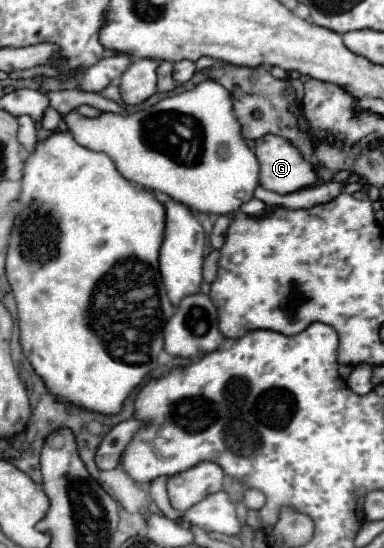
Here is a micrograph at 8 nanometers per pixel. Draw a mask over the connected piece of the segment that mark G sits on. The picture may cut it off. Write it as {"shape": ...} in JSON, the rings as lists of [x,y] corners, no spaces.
{"shape":[[[263,136],[255,142],[255,156],[261,164],[261,174],[259,174],[259,184],[271,192],[277,194],[291,194],[303,188],[311,188],[313,184],[319,182],[317,168],[315,164],[307,162],[303,154],[299,152],[297,146],[293,146],[287,138],[281,136]]]}

